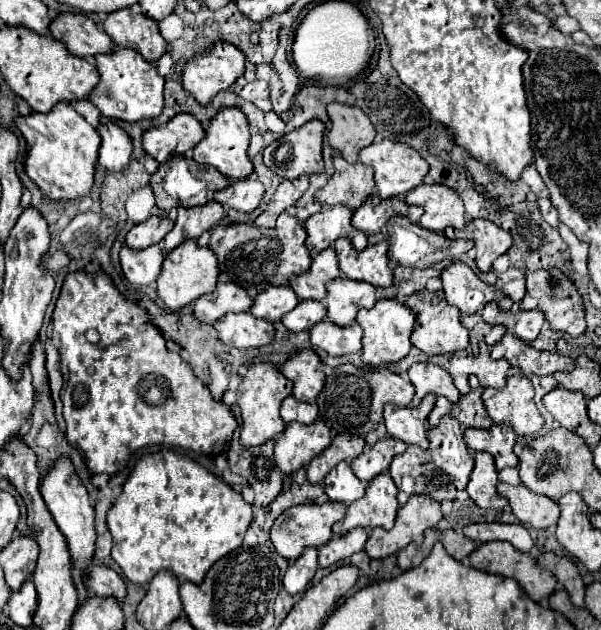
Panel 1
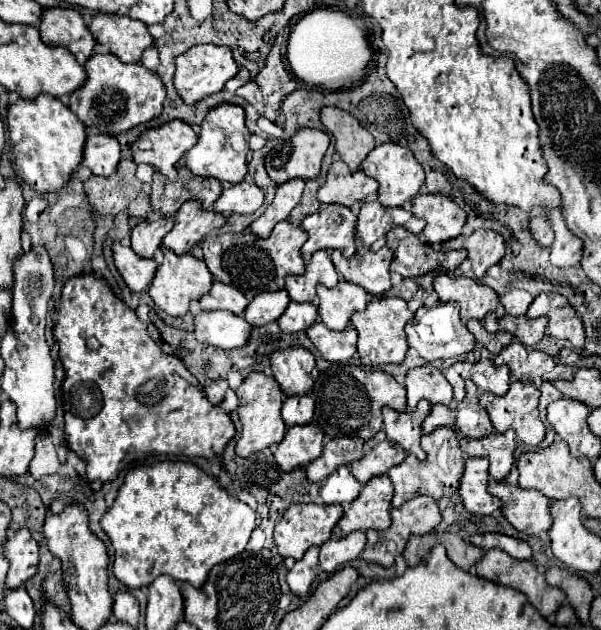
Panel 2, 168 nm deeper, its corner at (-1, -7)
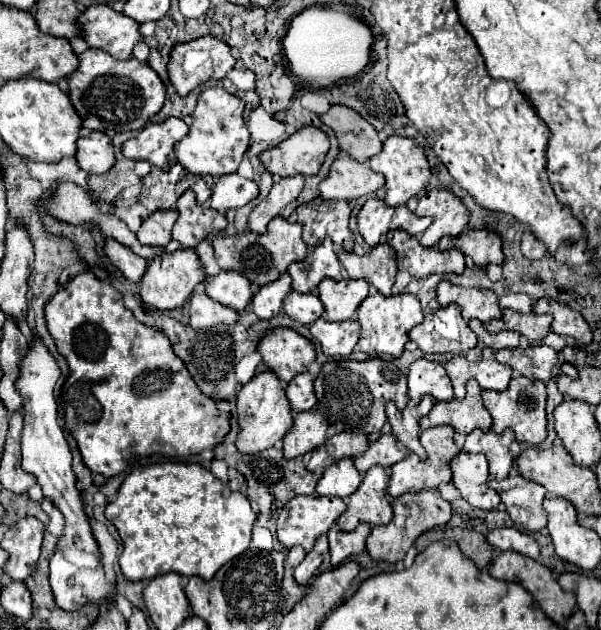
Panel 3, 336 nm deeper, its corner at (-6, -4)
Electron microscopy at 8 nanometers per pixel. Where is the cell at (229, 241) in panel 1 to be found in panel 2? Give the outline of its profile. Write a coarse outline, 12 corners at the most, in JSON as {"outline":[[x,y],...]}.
{"outline":[[307,232],[207,236],[211,274],[251,300],[303,274]]}

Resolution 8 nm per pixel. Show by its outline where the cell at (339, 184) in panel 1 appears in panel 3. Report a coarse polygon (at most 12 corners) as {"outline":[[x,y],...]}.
{"outline":[[340,155],[320,197],[358,199],[384,187],[368,165]]}

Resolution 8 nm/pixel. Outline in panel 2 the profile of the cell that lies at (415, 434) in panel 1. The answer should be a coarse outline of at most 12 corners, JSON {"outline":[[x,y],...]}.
{"outline":[[419,400],[411,412],[383,408],[387,438],[419,460],[421,422],[431,404]]}

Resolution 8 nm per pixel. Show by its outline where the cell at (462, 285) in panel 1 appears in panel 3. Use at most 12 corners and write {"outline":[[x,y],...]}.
{"outline":[[438,283],[438,303],[456,303],[464,319],[502,317],[494,291]]}

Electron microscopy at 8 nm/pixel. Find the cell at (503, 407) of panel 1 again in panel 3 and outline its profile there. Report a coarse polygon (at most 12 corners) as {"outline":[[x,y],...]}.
{"outline":[[518,375],[506,391],[484,391],[496,433],[546,439],[546,385]]}

